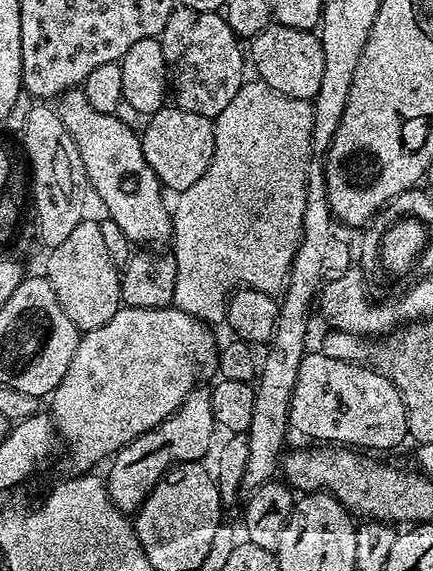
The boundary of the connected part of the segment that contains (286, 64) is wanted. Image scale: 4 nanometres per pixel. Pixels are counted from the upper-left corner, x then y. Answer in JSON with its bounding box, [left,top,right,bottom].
[249,22,325,102]

